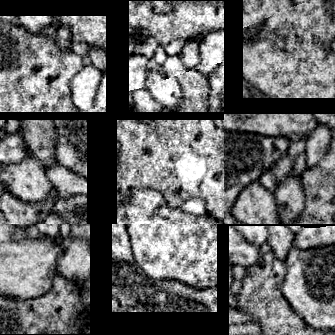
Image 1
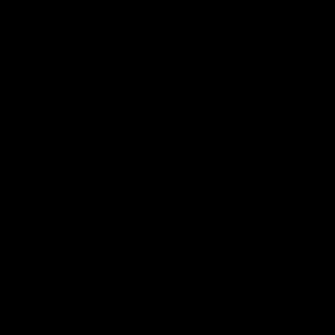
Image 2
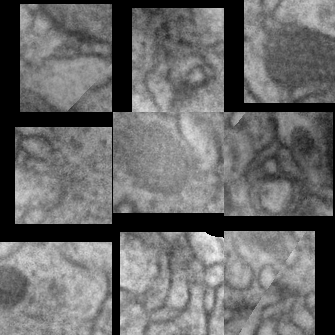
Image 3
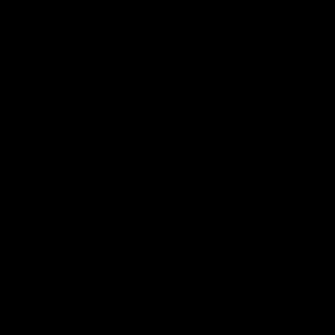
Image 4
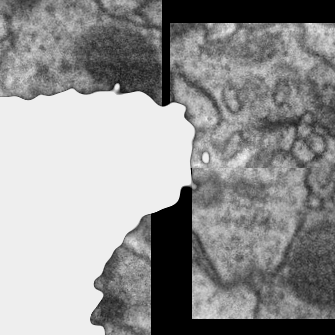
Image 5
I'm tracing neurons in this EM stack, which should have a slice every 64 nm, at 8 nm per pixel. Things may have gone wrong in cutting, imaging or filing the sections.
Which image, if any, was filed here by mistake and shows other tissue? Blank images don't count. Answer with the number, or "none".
none

